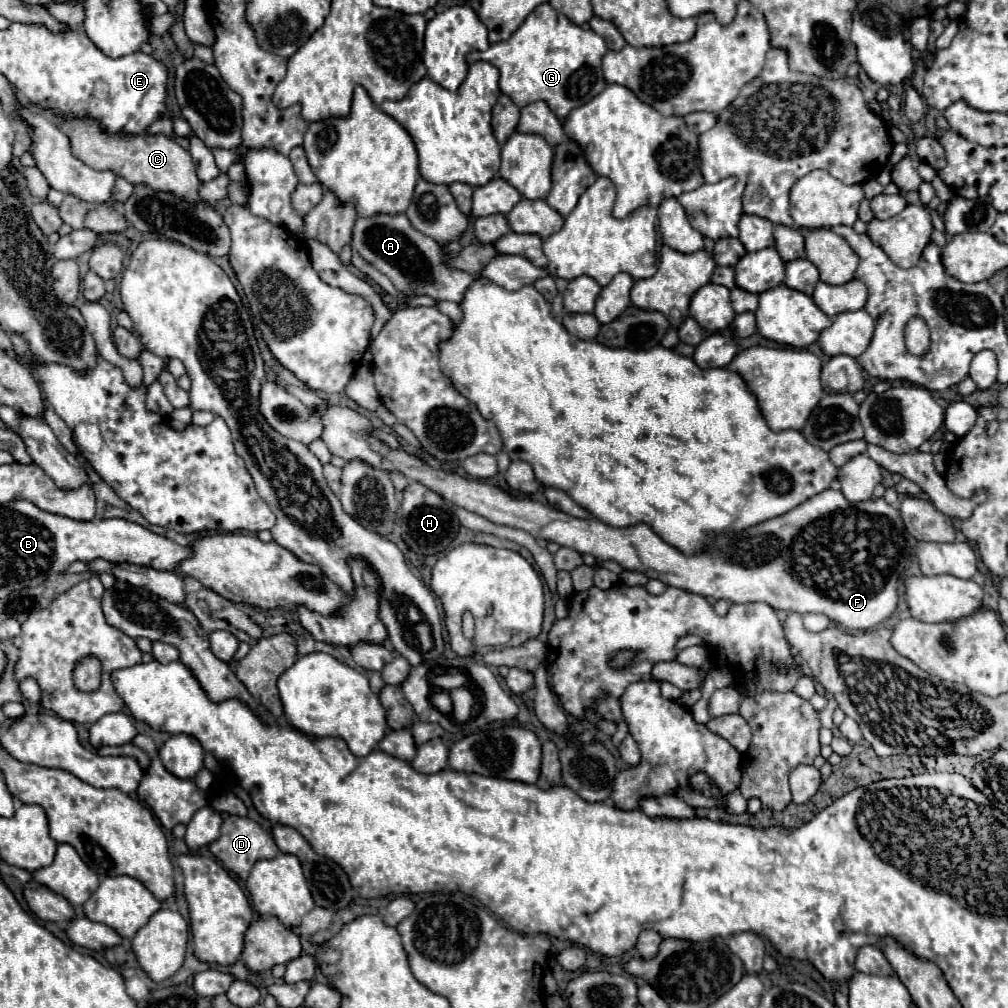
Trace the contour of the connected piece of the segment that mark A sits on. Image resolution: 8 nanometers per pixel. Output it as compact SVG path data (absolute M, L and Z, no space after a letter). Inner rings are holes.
M373 215L367 219L359 217L355 221L351 245L369 265L385 273L391 283L407 295L431 295L439 301L461 303L463 295L473 283L469 273L451 269L445 263L439 243L435 243L431 237L425 237L423 233L417 233L411 227L407 215Z

